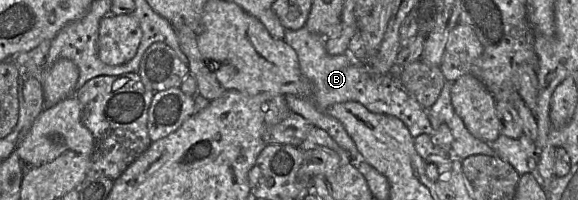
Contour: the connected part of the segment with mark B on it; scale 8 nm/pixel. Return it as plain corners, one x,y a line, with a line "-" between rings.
305,27
299,30
286,30
283,40
297,53
300,70
312,86
311,98
285,95
289,109
323,129
349,153
353,161
362,160
354,141
342,123
327,113
327,109
334,104
355,101
372,113
394,116
404,123
413,138
421,134
433,134
434,130
427,118
426,109
401,87
398,77
373,73
368,65
360,64
348,53
335,56
328,54
325,47
327,38
312,33

